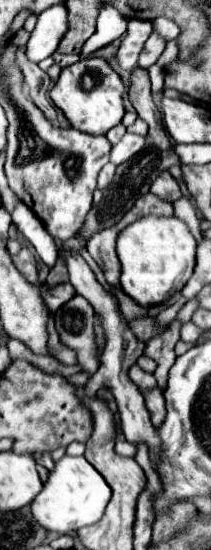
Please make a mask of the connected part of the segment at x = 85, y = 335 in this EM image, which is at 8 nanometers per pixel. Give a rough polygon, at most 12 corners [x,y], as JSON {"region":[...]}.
{"region":[[76,295],[54,313],[84,371],[98,361],[92,305]]}

